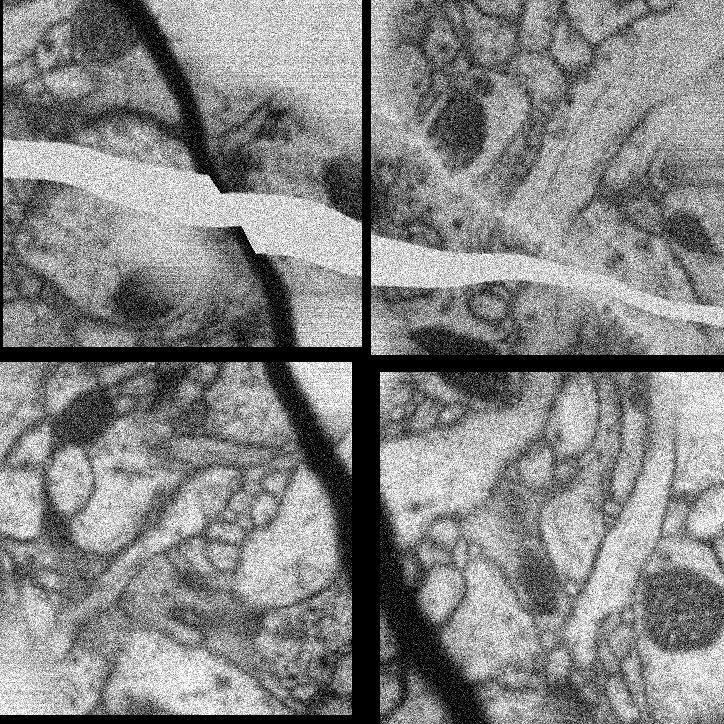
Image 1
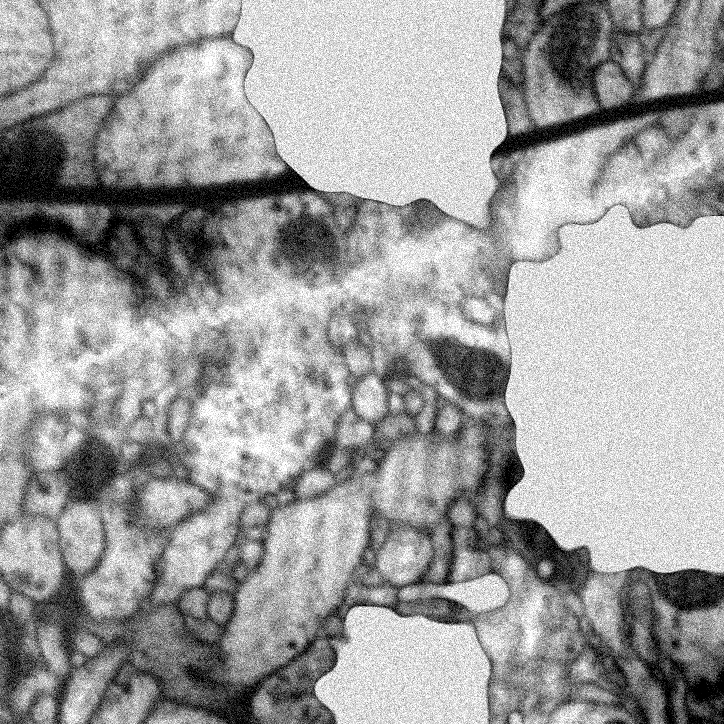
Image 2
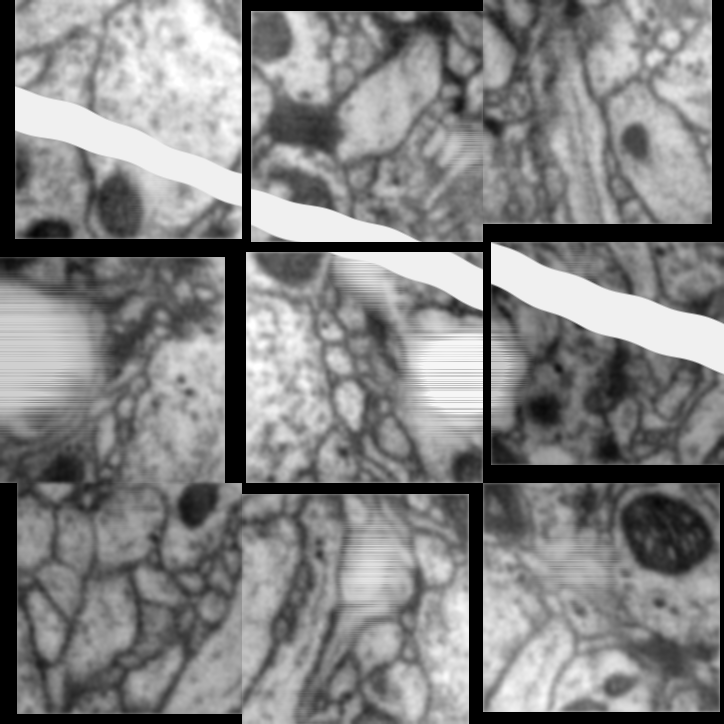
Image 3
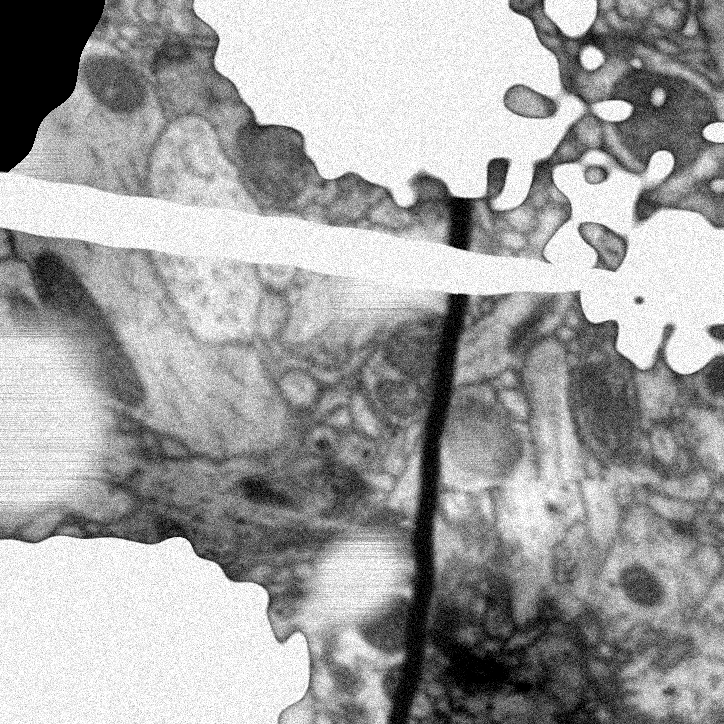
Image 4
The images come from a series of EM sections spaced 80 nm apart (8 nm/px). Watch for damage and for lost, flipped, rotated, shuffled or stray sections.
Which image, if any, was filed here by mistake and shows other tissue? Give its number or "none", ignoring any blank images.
4

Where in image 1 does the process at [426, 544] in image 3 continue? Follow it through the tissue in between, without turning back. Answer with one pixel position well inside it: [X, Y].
[435, 601]

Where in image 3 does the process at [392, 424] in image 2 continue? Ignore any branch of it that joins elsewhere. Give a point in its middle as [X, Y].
[390, 437]

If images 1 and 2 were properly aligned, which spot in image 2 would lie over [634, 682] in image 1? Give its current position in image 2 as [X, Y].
[659, 640]

